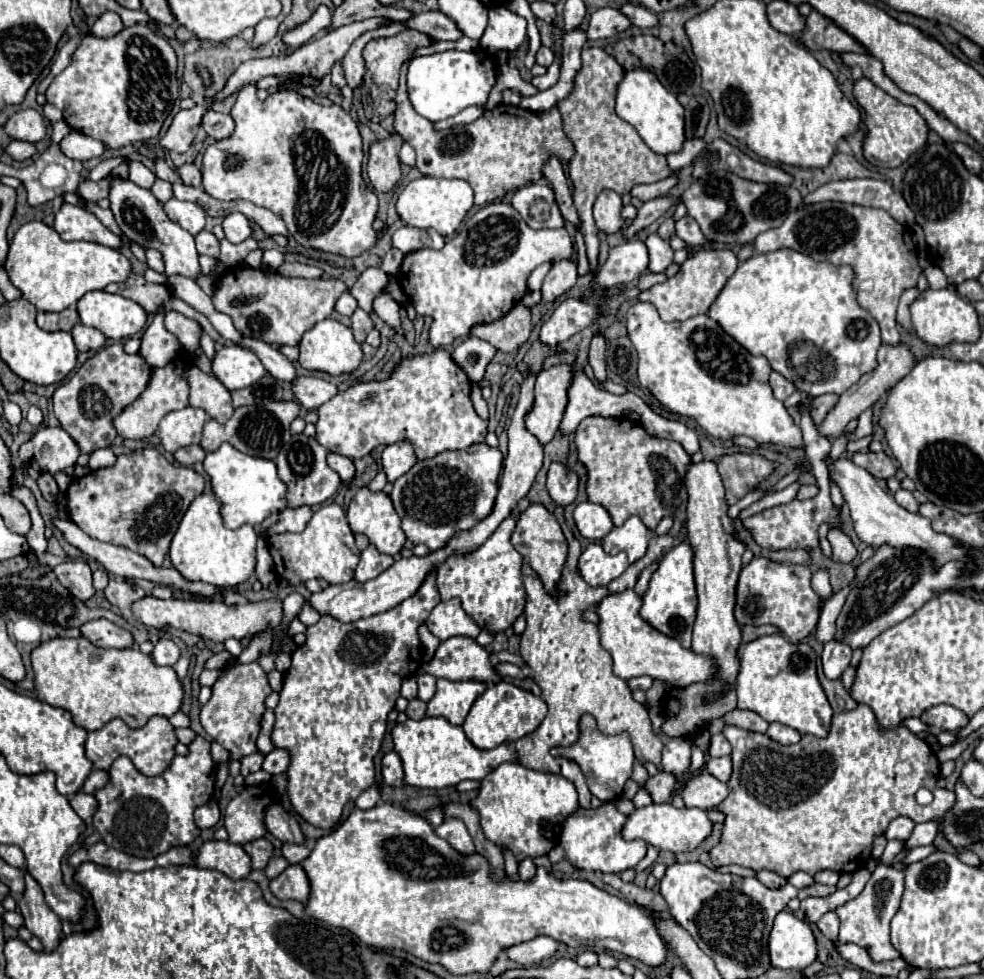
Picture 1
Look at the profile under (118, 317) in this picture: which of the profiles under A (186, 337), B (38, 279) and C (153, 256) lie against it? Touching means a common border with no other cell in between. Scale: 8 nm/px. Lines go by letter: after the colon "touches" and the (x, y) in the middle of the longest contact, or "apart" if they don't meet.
A: apart
B: touches (86, 293)
C: apart

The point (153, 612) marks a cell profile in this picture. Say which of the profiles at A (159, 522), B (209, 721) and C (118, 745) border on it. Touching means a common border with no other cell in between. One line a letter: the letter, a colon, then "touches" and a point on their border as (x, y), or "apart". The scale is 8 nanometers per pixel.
A: apart
B: touches (262, 667)
C: apart

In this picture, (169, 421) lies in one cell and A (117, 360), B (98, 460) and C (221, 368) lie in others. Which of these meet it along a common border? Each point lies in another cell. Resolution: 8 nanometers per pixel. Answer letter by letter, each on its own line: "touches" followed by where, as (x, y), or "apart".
A: apart
B: apart
C: apart

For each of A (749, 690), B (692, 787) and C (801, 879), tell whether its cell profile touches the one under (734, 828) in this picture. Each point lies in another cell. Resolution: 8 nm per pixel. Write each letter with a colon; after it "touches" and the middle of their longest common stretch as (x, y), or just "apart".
A: touches (827, 732)
B: touches (725, 798)
C: touches (801, 871)

